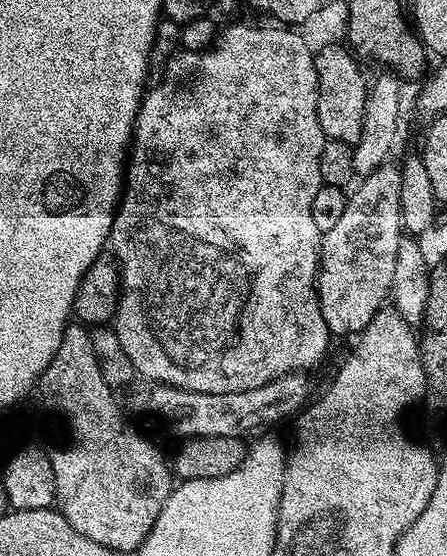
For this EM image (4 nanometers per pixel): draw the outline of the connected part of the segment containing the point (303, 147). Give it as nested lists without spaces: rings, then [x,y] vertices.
[[[232,26],[228,31],[221,33],[215,43],[206,50],[199,52],[195,50],[181,49],[180,54],[176,54],[164,66],[164,75],[160,78],[160,83],[156,87],[149,89],[140,100],[140,110],[136,114],[136,125],[132,127],[132,144],[130,147],[130,157],[126,163],[126,181],[122,187],[123,194],[120,205],[116,208],[116,219],[112,225],[110,235],[110,250],[114,255],[125,283],[133,282],[136,286],[144,289],[144,302],[148,308],[148,326],[144,322],[136,322],[132,330],[136,334],[122,337],[122,349],[126,351],[126,356],[130,356],[130,364],[134,364],[137,375],[152,384],[163,384],[165,386],[177,386],[183,390],[193,390],[194,392],[242,392],[246,388],[258,388],[270,380],[280,378],[284,374],[293,372],[311,371],[311,366],[316,366],[328,354],[328,341],[330,335],[328,325],[322,316],[320,307],[320,296],[318,293],[318,267],[320,264],[320,244],[322,235],[318,224],[314,224],[314,196],[318,196],[321,186],[324,185],[322,176],[319,175],[319,157],[322,156],[325,136],[322,128],[318,124],[318,72],[316,71],[316,55],[313,47],[308,47],[308,42],[300,34],[295,34],[292,28],[277,28],[272,26]]]

